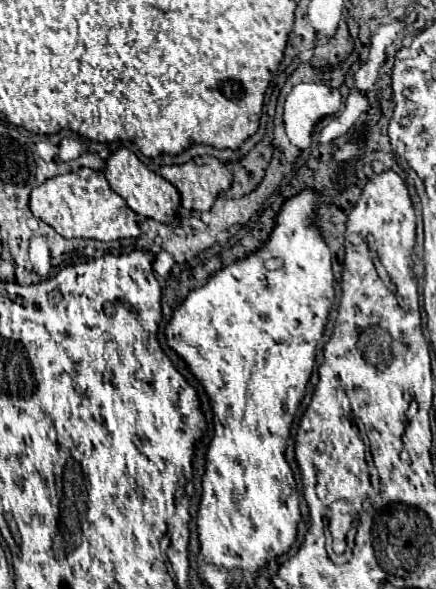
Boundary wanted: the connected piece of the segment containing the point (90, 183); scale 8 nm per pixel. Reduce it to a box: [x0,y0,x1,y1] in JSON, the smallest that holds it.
[29,168,141,240]

